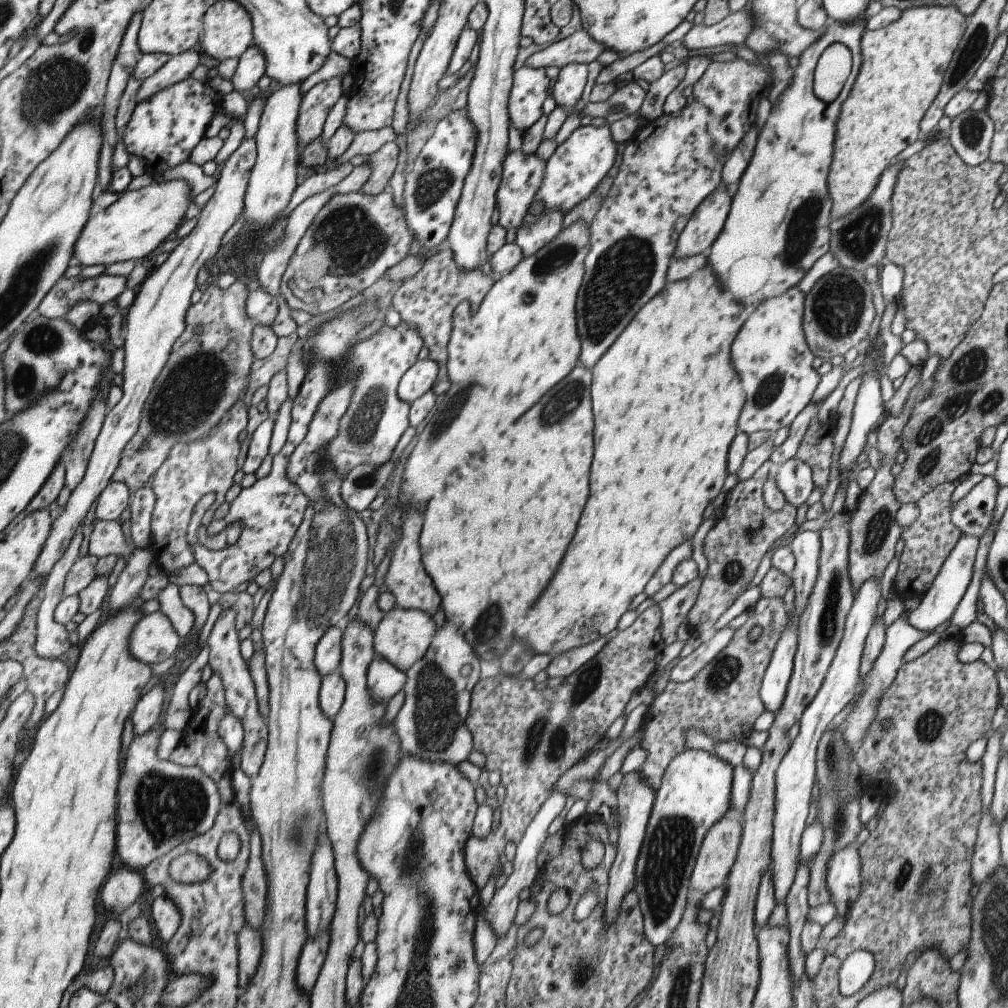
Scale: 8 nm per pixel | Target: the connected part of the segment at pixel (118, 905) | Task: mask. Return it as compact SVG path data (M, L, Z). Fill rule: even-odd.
M119 870L115 874L109 874L99 890L101 904L105 910L121 912L127 906L131 906L139 900L139 894L145 886L141 872L131 872L131 870Z

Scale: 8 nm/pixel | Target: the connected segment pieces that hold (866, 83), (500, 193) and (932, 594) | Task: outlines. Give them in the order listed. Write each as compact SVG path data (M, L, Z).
M934 3L933 6L907 8L889 26L872 31L865 29L861 34L861 66L835 122L833 160L827 174L827 192L831 198L830 220L845 216L861 202L865 202L873 192L883 169L889 165L889 160L915 142L920 120L939 94L945 69L953 58L953 50L961 42L965 28L966 16L955 6L937 6Z
M507 149L505 158L503 158L503 166L501 171L501 182L499 188L495 192L495 203L497 207L497 224L505 230L509 228L517 228L521 225L523 217L526 214L529 204L534 201L535 192L541 184L543 178L545 162L539 160L535 153L523 154L521 150L510 152Z
M961 535L953 548L946 554L943 564L941 564L937 576L931 582L929 590L921 597L920 603L911 612L907 612L907 624L916 628L919 631L931 633L945 624L950 616L955 612L959 601L969 582L971 582L971 573L973 572L973 561L975 560L975 553L979 546L979 540L969 535Z

